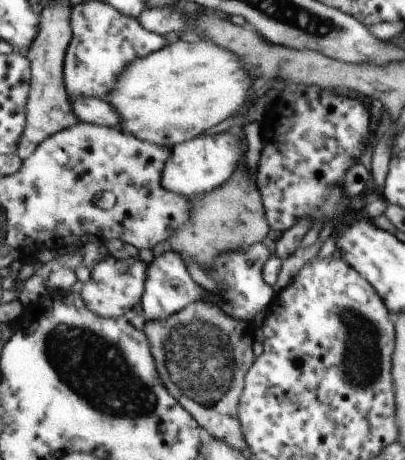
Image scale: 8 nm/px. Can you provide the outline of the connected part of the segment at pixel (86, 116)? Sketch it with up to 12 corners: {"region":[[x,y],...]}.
{"region":[[101,97],[71,99],[84,123],[119,128],[119,113]]}

